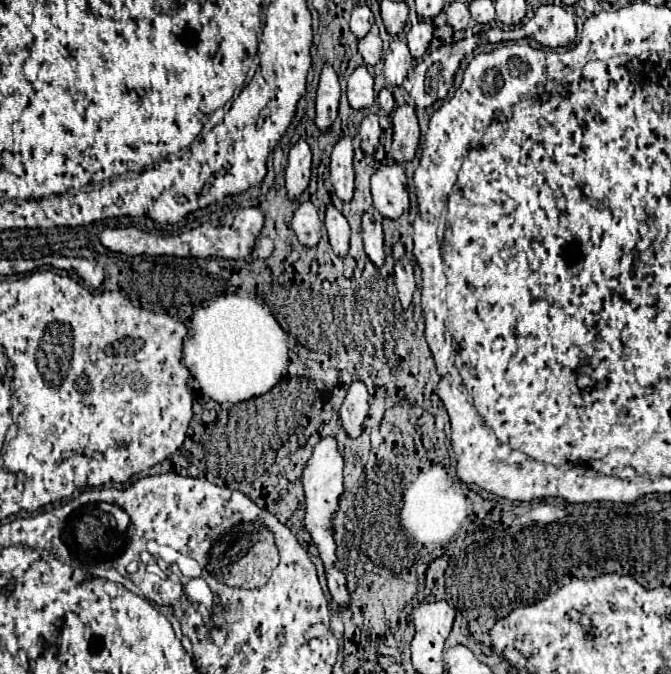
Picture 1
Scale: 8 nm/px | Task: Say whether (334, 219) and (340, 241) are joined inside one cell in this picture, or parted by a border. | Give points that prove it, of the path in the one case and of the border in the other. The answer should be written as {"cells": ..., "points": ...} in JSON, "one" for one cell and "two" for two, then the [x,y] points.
{"cells":"one","points":[[340,229]]}

